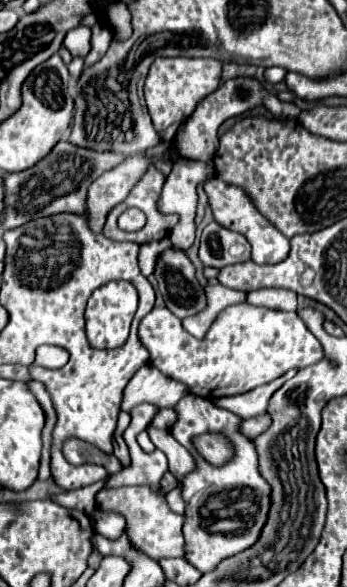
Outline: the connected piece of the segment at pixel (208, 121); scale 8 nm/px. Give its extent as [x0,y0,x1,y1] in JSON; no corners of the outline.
[175,77,301,161]

